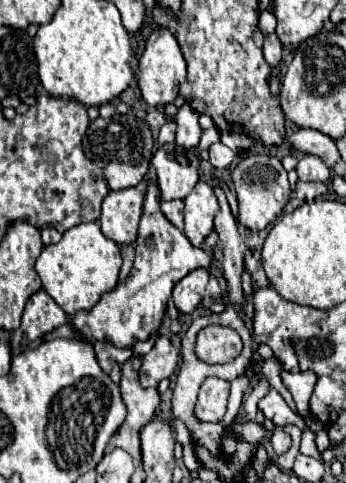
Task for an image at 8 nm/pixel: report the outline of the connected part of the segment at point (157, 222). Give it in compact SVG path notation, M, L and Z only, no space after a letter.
M156 182L148 186L144 200L144 212L136 238L136 260L128 278L118 284L112 292L102 296L102 300L90 312L76 312L70 316L70 324L76 328L80 340L90 340L90 344L104 340L116 348L132 348L140 340L148 340L150 334L158 332L164 320L164 310L172 288L188 272L196 268L210 268L212 258L202 248L190 244L182 230L172 226L160 212L160 190Z

